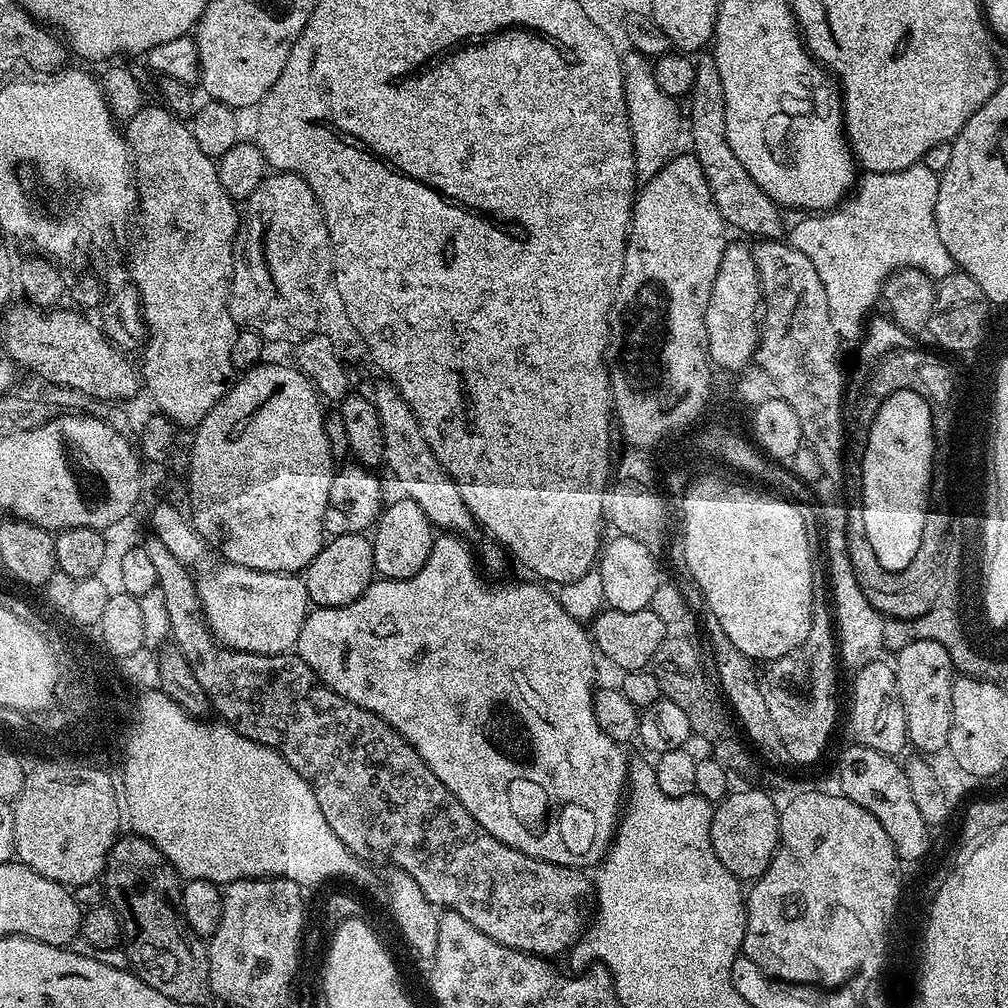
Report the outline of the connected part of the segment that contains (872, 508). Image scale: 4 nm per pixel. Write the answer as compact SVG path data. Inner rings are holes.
M909 391L892 393L881 400L864 444L862 522L884 569L907 568L913 553L920 549L922 522L930 509L930 458L934 454L928 401Z

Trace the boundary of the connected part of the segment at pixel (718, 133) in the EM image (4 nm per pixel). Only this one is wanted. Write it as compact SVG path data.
M704 50L695 57L696 73L694 74L694 86L690 93L690 99L687 101L688 112L686 108L686 128L692 131L691 155L702 166L706 174L706 182L710 186L710 194L714 198L714 206L722 214L725 225L729 229L737 228L740 232L745 232L748 236L756 236L760 240L779 240L785 235L786 224L784 228L784 216L781 205L772 201L770 197L750 178L746 166L738 162L738 157L734 155L734 150L730 150L730 142L726 142L726 94L722 94L722 77L718 75L718 62L712 57L711 51Z

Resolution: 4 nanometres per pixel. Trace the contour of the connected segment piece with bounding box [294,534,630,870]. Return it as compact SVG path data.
M460 534L437 535L435 539L433 539L430 558L426 562L426 566L422 566L422 570L418 570L418 574L414 574L414 578L402 578L401 580L376 578L373 579L371 586L369 586L357 600L350 602L346 606L338 606L337 608L313 607L311 611L309 611L307 618L304 620L302 630L298 634L298 642L294 649L295 655L300 656L302 662L306 662L306 666L310 666L310 670L314 670L316 677L318 677L326 687L337 692L342 698L346 698L350 702L354 702L358 706L370 710L378 718L382 718L403 740L405 740L405 742L407 742L407 744L414 746L414 750L420 755L422 762L426 762L426 766L430 766L430 770L434 770L434 774L438 774L438 782L442 782L442 786L446 786L446 790L453 792L462 802L462 806L466 806L466 810L469 814L471 814L486 831L490 834L494 834L494 838L498 838L503 844L509 844L510 847L517 848L518 851L524 852L536 860L545 860L551 864L561 864L567 868L588 870L588 867L590 867L589 869L591 869L593 866L599 865L605 854L608 853L608 849L612 847L612 837L615 836L616 826L620 823L622 801L626 796L628 765L630 760L629 757L624 757L625 749L621 744L614 738L610 738L610 734L606 734L606 730L602 730L602 726L598 726L598 718L594 718L592 694L598 684L598 681L596 681L596 660L598 661L598 653L592 643L589 629L585 627L581 621L570 618L570 614L566 614L566 610L562 610L559 599L557 599L553 593L551 596L551 594L547 592L549 589L545 587L543 583L487 584L487 582L480 577L481 569L478 567L477 557L474 555L474 552L468 549L468 544L464 540L467 539Z

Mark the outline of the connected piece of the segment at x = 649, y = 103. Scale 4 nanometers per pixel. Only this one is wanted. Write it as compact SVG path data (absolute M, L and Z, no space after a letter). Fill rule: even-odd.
M635 50L623 53L620 61L624 71L624 93L626 110L630 122L630 134L634 142L634 170L637 181L643 182L654 178L662 166L666 166L677 151L676 143L682 132L682 112L676 109L677 101L658 86L654 64L649 57Z

